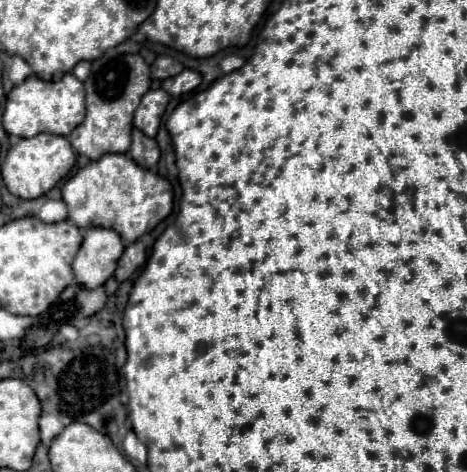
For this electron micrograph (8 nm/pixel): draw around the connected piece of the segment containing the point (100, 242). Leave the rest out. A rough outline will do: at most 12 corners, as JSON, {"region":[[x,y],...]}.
{"region":[[87,229],[73,261],[75,283],[103,287],[125,245],[115,231]]}

